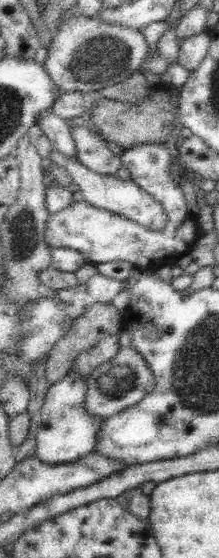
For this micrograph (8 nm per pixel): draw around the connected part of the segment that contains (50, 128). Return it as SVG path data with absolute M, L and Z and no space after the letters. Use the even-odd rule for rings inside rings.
M44 109L36 113L34 123L40 126L42 133L50 140L54 151L76 159L76 146L74 146L67 119L58 117L51 109Z

